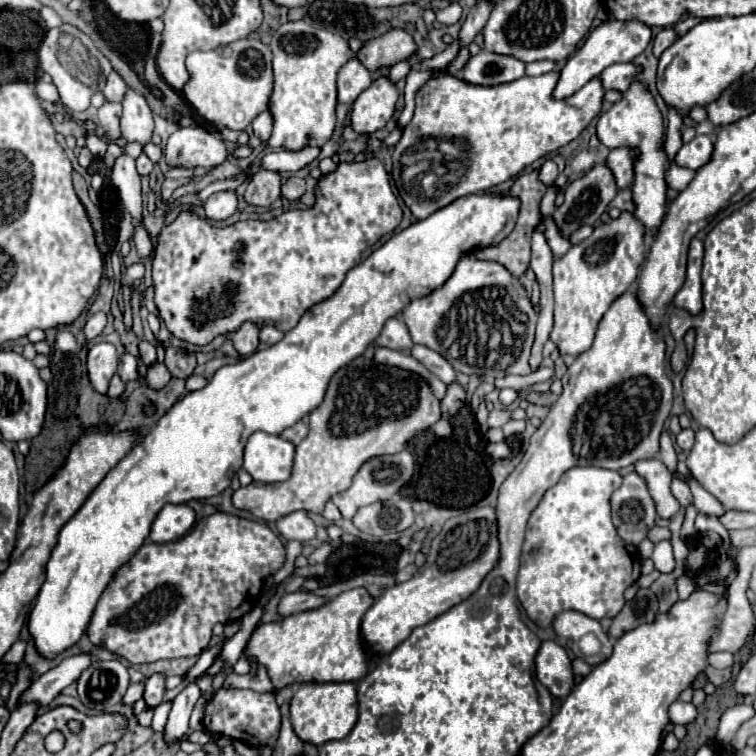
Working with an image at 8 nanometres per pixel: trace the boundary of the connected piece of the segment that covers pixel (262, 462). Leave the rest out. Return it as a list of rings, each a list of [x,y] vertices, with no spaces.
[[[255,432],[245,446],[243,468],[253,476],[255,482],[283,482],[291,476],[293,456],[295,446],[289,440],[265,432]]]

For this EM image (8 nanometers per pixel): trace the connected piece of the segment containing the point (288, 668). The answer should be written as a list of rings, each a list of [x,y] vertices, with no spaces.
[[[363,588],[341,592],[317,610],[297,612],[257,626],[247,640],[245,654],[253,656],[257,664],[267,668],[277,690],[305,682],[355,682],[363,678],[371,666],[359,636],[361,618],[371,604],[373,598]]]

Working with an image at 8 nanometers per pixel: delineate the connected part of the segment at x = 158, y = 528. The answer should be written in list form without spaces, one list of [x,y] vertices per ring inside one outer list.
[[[167,504],[163,510],[157,514],[149,540],[155,544],[169,544],[179,540],[181,536],[187,534],[187,530],[195,524],[195,512],[187,504]]]

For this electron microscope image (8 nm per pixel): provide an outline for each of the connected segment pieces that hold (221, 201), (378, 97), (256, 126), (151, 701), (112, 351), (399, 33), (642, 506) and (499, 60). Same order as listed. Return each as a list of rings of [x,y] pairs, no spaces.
[[[233,190],[211,194],[205,202],[205,214],[211,220],[225,220],[237,210],[237,196]]]
[[[389,78],[375,80],[353,102],[351,128],[357,134],[373,134],[373,132],[377,132],[393,116],[395,102],[397,102],[395,84]]]
[[[261,112],[255,120],[253,120],[253,132],[255,136],[261,140],[261,142],[267,142],[269,136],[271,136],[271,130],[273,130],[273,118],[269,112]]]
[[[153,674],[145,680],[145,692],[143,692],[143,700],[147,702],[149,708],[155,708],[163,702],[163,696],[167,692],[165,688],[165,680],[167,676],[165,674]]]
[[[99,342],[89,348],[87,354],[87,372],[93,388],[101,394],[107,392],[109,378],[116,374],[119,364],[116,348],[109,342]]]
[[[393,28],[381,38],[369,40],[357,52],[357,58],[369,72],[375,72],[379,68],[391,68],[401,60],[409,60],[415,52],[417,52],[415,40],[405,30]]]
[[[637,472],[623,476],[623,484],[611,496],[613,524],[619,536],[629,544],[639,544],[647,532],[657,524],[655,502],[649,494],[647,482]]]
[[[483,48],[479,54],[467,60],[461,80],[473,86],[499,86],[513,82],[521,76],[525,76],[525,62],[513,56],[493,54]]]

